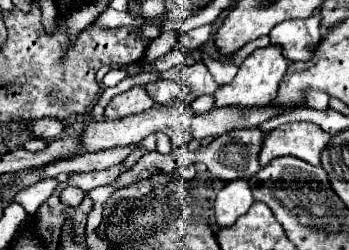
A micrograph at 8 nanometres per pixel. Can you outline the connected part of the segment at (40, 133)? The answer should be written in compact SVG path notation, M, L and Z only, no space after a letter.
M40 119L40 121L32 121L28 125L28 131L32 133L32 137L40 137L44 141L50 141L54 137L58 137L64 131L64 125L56 119Z

